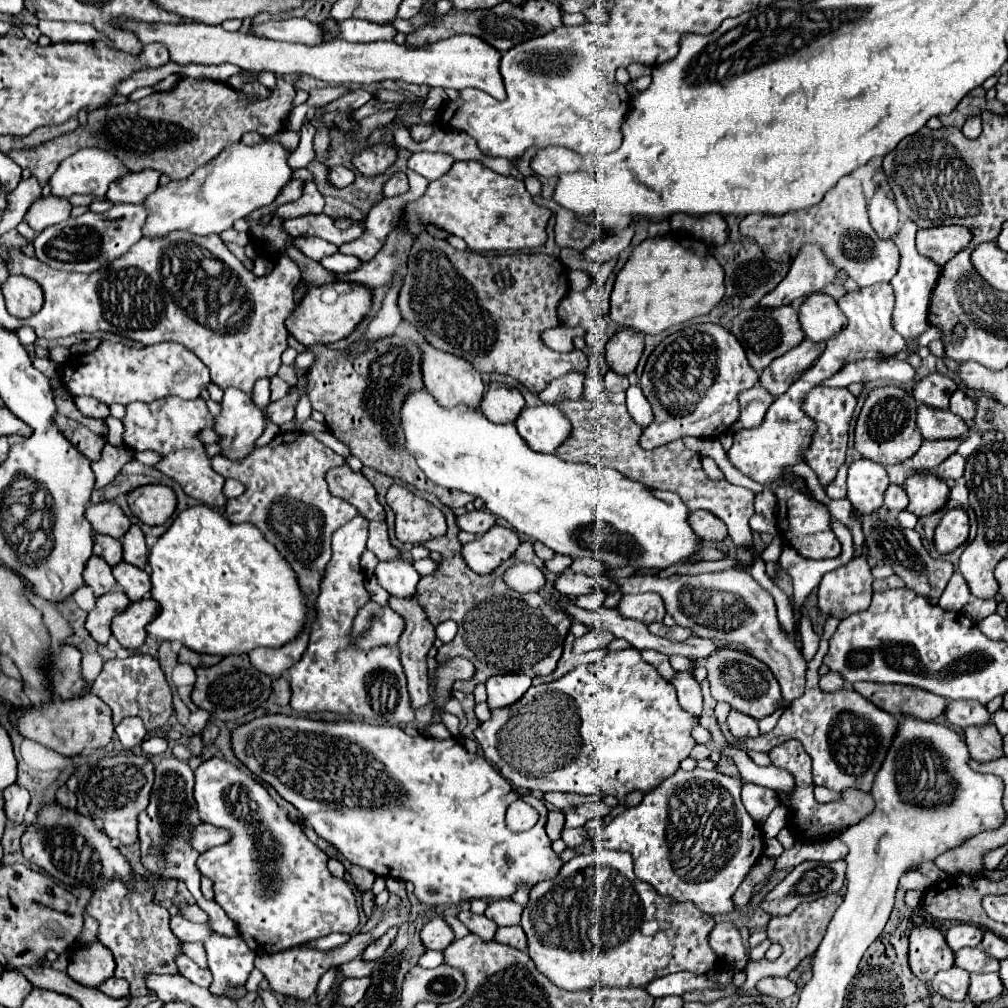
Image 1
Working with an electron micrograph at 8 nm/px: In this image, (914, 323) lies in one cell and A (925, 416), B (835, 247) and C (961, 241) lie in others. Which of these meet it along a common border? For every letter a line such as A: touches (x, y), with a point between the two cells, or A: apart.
A: apart
B: touches (898, 260)
C: touches (922, 254)

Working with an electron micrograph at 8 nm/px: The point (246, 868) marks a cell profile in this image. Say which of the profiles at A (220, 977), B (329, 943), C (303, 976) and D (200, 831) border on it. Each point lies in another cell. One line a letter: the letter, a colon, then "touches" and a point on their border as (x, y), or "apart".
A: touches (247, 944)
B: touches (328, 934)
C: touches (281, 951)
D: touches (218, 827)

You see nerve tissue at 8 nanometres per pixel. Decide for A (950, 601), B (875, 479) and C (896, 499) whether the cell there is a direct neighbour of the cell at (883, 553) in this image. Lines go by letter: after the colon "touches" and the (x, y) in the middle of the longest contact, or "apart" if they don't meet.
A: touches (946, 584)
B: touches (869, 513)
C: touches (890, 509)

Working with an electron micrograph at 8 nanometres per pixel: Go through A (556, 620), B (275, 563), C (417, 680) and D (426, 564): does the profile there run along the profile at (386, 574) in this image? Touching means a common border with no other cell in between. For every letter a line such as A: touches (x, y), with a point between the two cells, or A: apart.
A: touches (416, 585)
B: apart
C: touches (402, 598)
D: touches (415, 569)

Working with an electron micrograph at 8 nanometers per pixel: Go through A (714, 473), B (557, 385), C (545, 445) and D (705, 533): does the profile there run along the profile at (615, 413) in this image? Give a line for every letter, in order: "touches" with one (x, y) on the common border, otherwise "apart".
A: touches (706, 474)
B: touches (568, 398)
C: touches (568, 421)
D: touches (714, 515)

